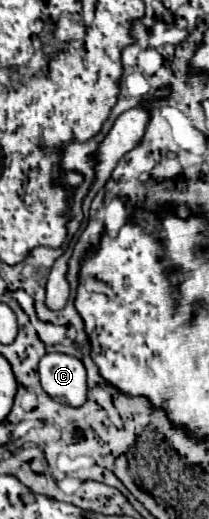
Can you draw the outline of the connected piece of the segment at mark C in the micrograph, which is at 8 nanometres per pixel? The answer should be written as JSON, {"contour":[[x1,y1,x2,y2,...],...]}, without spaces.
{"contour":[[46,354,40,360,42,388,60,404,82,406,86,402,86,368,70,354]]}

